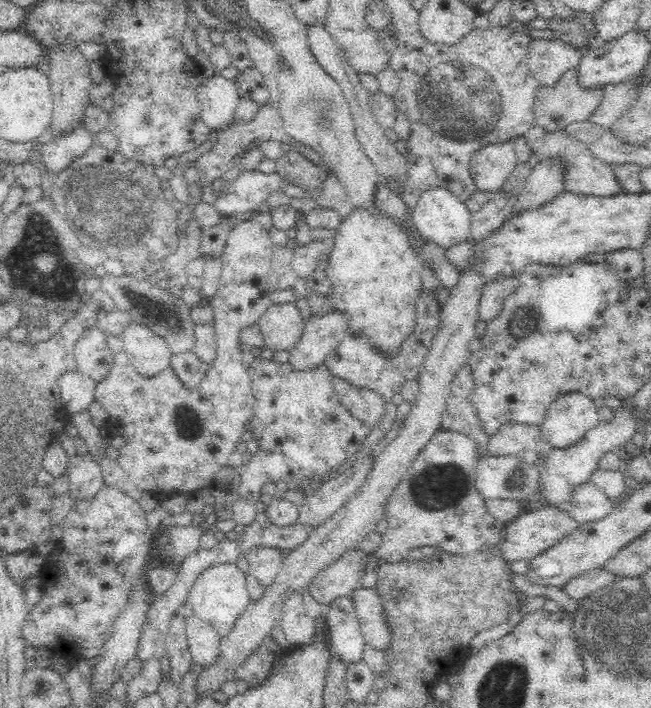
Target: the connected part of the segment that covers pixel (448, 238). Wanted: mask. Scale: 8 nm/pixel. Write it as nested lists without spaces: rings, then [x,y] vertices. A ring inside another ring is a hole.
[[[436,187],[422,192],[411,217],[422,237],[448,250],[470,239],[471,213],[465,201],[461,201],[450,189]]]

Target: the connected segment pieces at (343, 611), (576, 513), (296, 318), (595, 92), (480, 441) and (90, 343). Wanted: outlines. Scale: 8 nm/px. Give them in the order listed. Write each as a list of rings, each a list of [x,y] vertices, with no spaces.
[[[340,597],[330,604],[330,612],[322,618],[330,636],[332,653],[347,666],[363,661],[366,649],[355,603],[350,597]]]
[[[590,480],[577,484],[568,500],[559,504],[559,508],[567,512],[578,524],[600,520],[613,511],[615,503]]]
[[[294,301],[273,303],[258,322],[264,346],[273,351],[292,350],[302,338],[307,320]]]
[[[577,69],[567,70],[553,88],[540,85],[534,106],[536,125],[546,133],[550,133],[562,129],[566,124],[572,124],[572,122],[589,121],[590,116],[602,103],[603,95],[602,87],[585,88],[585,86],[580,86]]]
[[[468,364],[456,372],[451,385],[451,392],[446,402],[446,410],[441,416],[441,428],[461,432],[476,441],[480,456],[487,456],[491,434],[484,431],[482,419],[476,413],[470,396],[474,391],[474,382]]]
[[[100,328],[86,329],[76,342],[74,351],[77,369],[100,382],[111,367],[110,347]]]

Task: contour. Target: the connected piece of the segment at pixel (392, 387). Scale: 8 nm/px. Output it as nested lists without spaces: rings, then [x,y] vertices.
[[[422,289],[415,300],[415,321],[412,332],[406,336],[400,350],[395,355],[388,355],[378,351],[378,347],[366,335],[350,332],[340,341],[340,344],[323,360],[332,376],[346,381],[350,386],[358,389],[372,390],[390,400],[401,392],[404,384],[416,381],[420,372],[423,372],[422,363],[436,338],[436,330],[440,328],[441,303],[428,289]]]

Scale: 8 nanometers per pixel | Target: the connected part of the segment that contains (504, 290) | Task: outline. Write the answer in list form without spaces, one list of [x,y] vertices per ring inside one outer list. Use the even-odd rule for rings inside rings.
[[[498,276],[494,281],[486,283],[478,301],[479,320],[488,322],[496,318],[517,285],[515,276]]]

